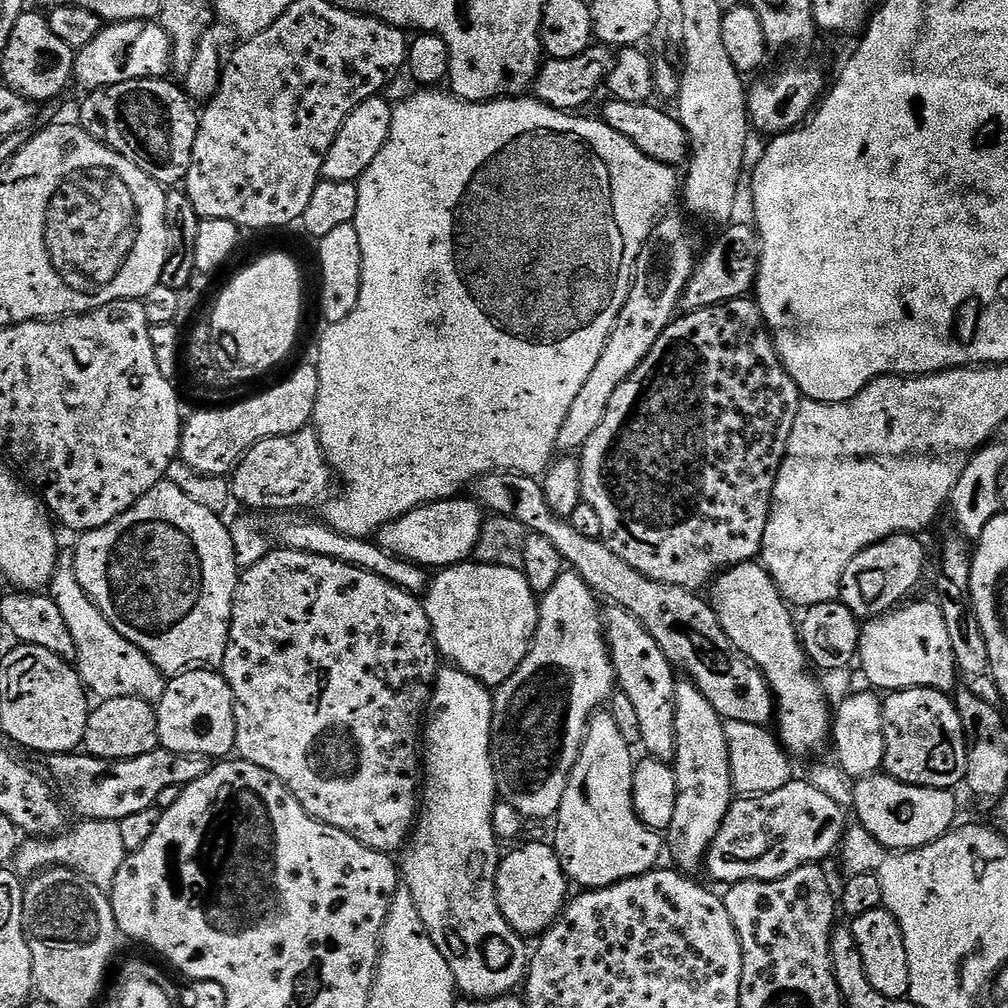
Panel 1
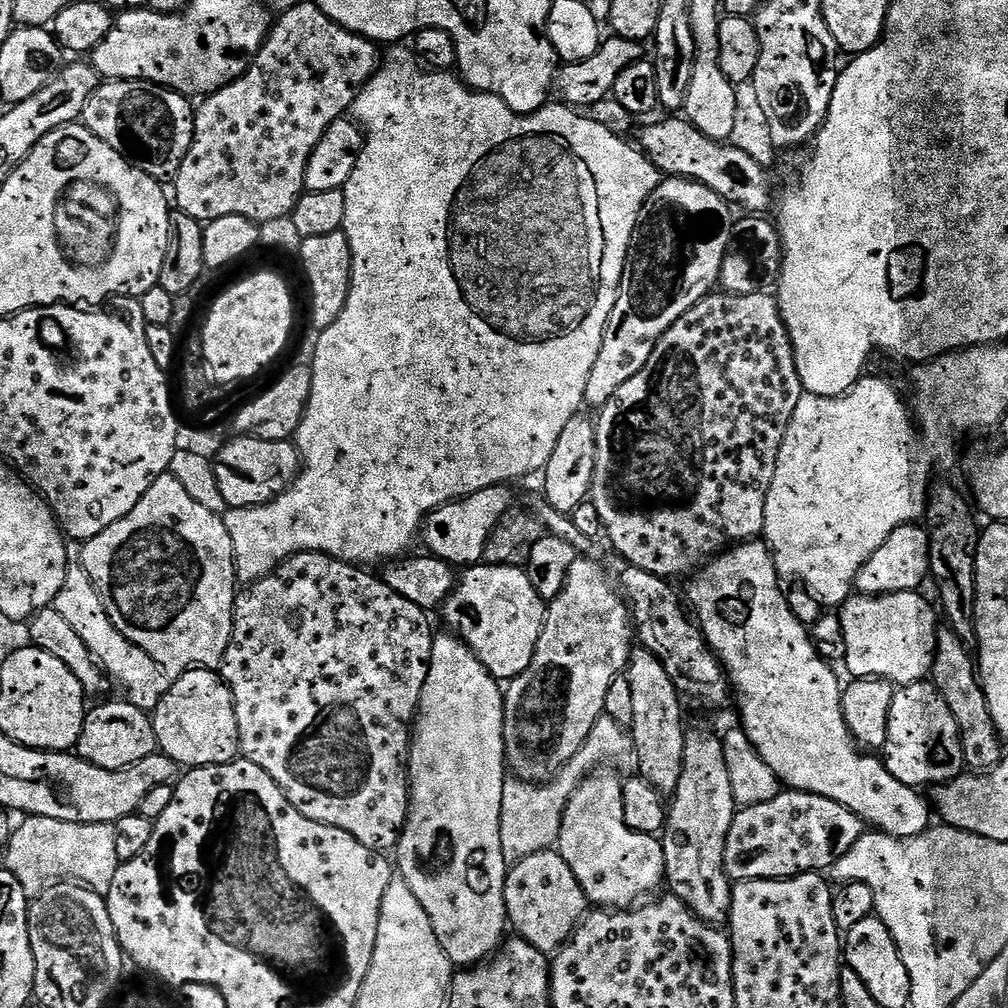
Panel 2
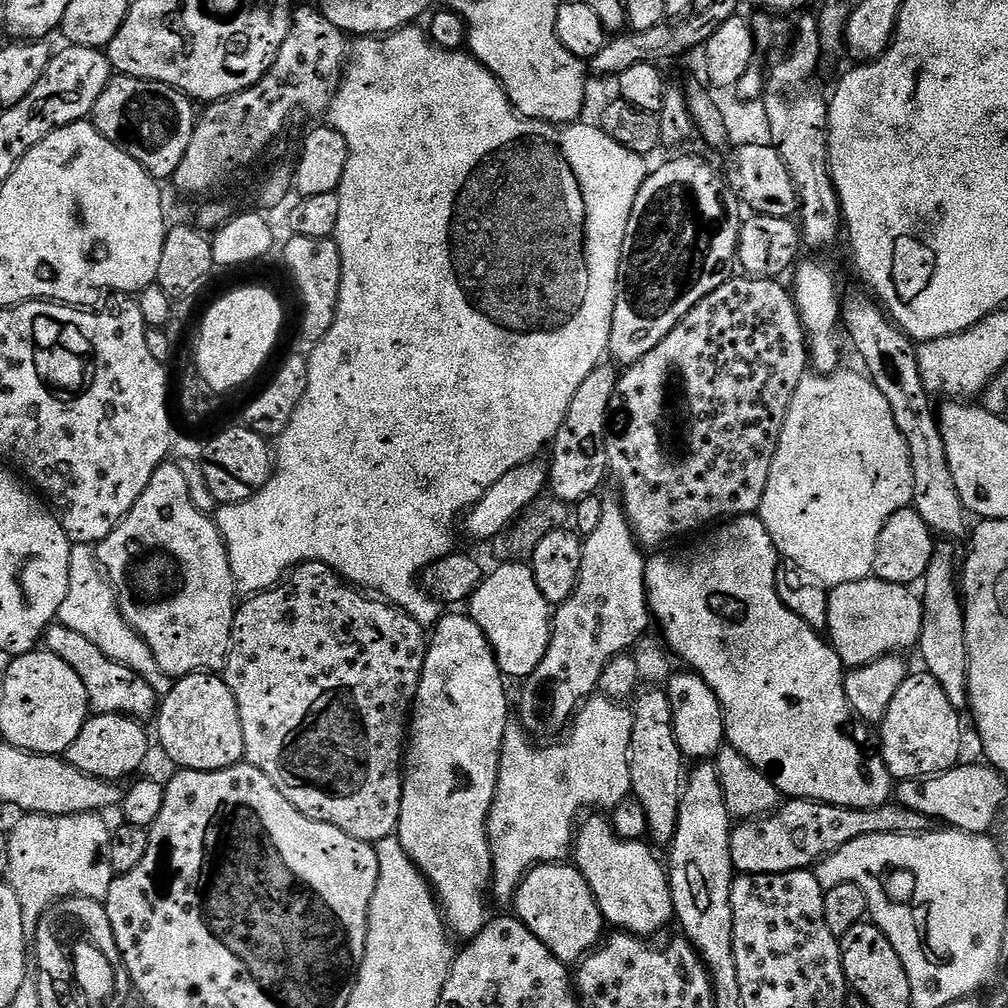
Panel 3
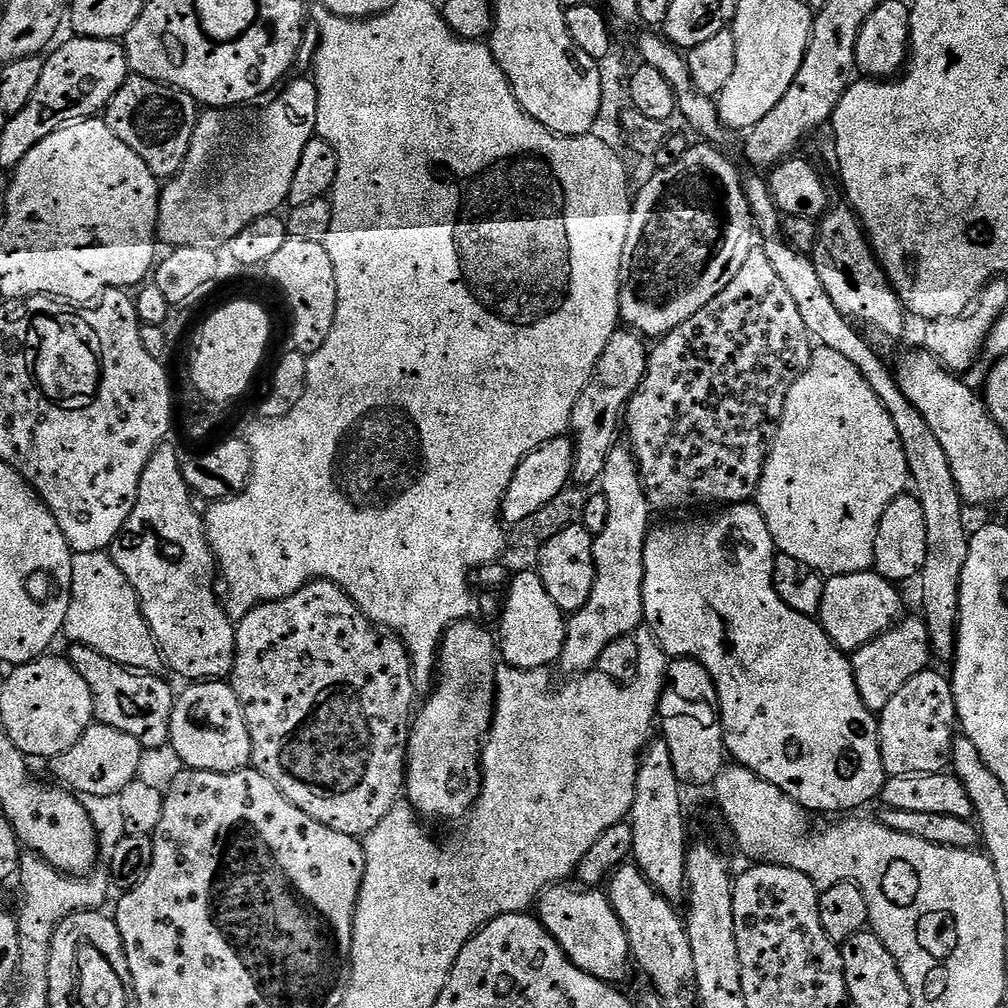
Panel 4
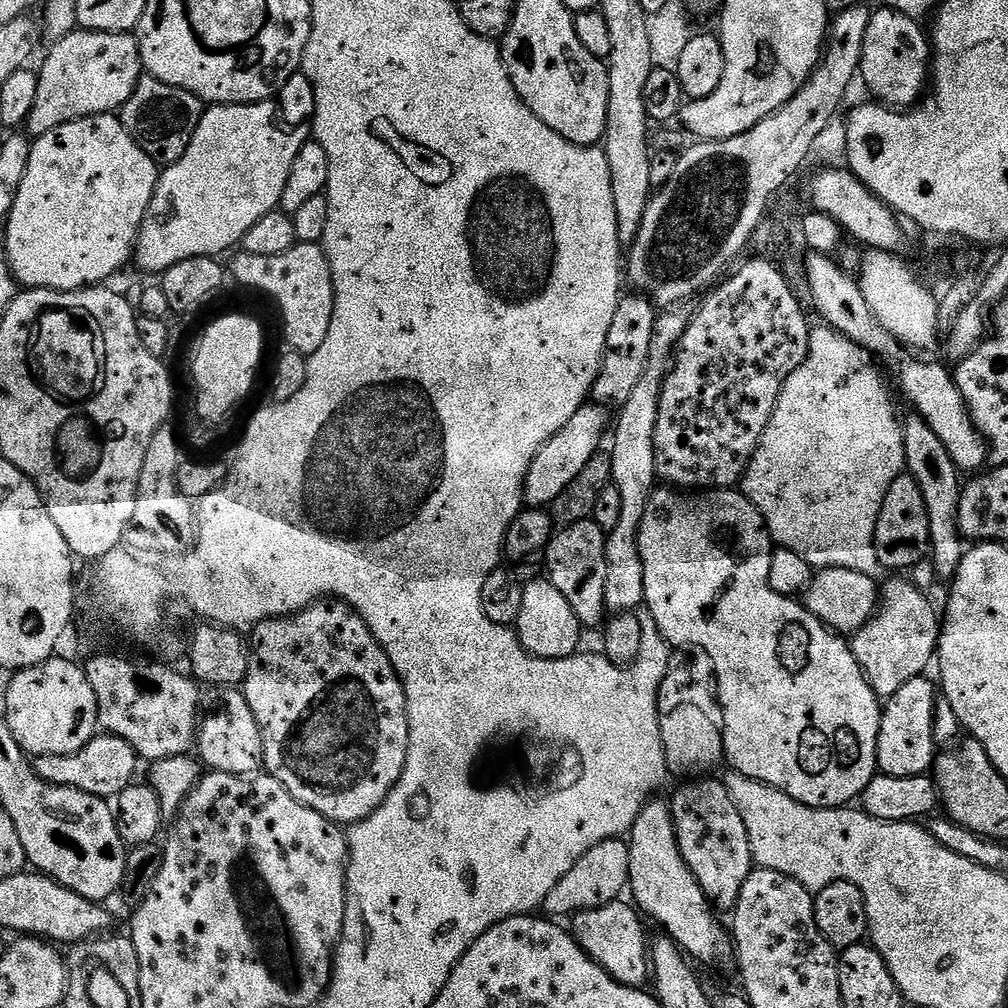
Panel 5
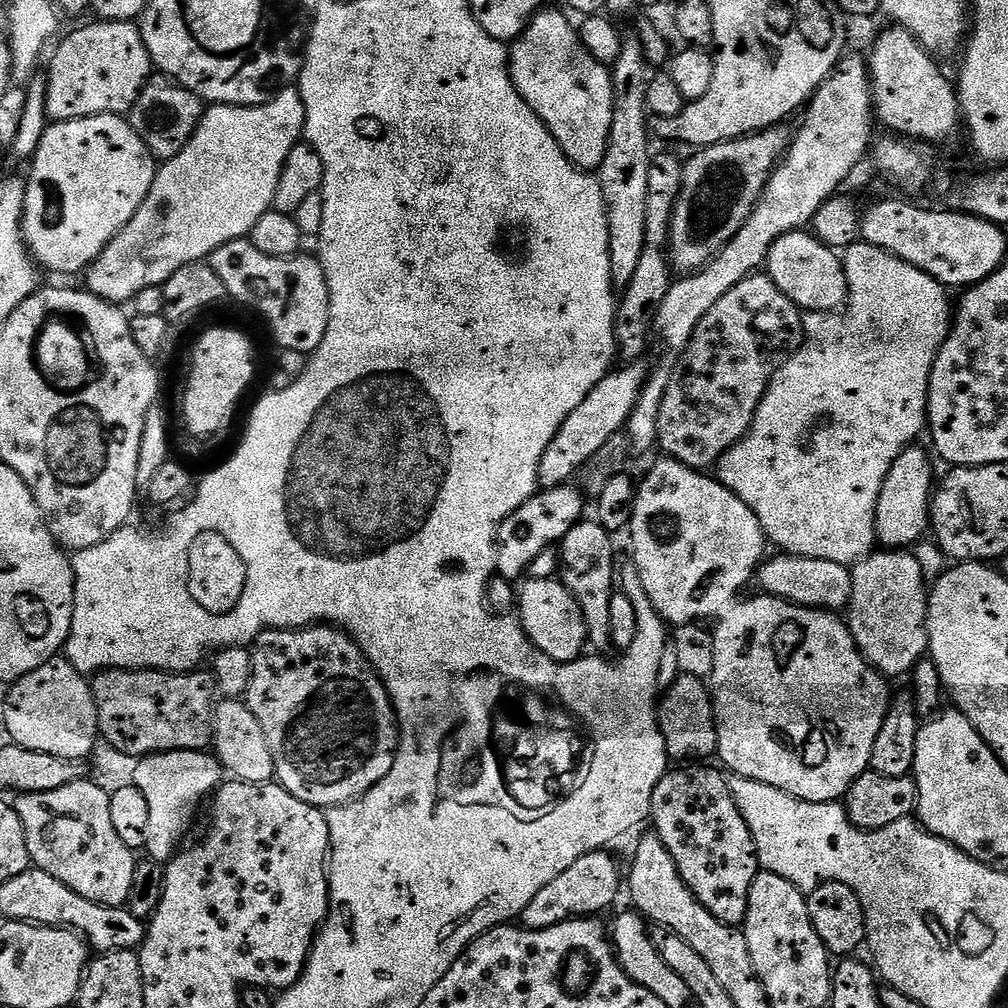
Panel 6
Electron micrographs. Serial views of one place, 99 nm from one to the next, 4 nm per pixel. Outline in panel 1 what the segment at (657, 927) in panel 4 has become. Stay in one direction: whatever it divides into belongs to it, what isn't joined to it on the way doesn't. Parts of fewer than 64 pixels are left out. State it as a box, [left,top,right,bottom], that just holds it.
[554,711,666,889]

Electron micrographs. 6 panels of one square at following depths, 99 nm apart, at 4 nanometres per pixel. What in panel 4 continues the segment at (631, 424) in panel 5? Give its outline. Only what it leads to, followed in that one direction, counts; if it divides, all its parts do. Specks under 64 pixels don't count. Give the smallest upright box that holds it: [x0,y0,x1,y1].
[558,446,650,674]

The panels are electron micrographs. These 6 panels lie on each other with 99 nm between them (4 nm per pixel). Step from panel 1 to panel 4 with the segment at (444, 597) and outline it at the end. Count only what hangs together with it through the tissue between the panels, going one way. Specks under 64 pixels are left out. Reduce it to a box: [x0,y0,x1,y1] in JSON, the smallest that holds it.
[498,571,566,672]

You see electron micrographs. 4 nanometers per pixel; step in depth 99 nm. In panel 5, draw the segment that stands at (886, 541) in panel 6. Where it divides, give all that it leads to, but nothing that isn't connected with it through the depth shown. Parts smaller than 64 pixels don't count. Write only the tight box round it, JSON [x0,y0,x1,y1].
[874,474,930,574]

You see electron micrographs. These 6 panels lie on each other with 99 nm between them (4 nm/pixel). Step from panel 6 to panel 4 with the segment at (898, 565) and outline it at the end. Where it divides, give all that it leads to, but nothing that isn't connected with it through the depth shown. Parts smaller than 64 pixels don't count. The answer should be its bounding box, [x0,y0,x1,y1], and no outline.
[850,615,933,714]

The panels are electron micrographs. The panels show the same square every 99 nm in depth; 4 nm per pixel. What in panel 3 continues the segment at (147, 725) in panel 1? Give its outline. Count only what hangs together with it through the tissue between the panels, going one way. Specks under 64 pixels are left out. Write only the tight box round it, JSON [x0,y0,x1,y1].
[66,714,148,782]

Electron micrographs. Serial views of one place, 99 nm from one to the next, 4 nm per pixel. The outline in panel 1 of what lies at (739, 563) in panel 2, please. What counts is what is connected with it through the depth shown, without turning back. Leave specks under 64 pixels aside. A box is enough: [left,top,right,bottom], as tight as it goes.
[710,563,957,850]

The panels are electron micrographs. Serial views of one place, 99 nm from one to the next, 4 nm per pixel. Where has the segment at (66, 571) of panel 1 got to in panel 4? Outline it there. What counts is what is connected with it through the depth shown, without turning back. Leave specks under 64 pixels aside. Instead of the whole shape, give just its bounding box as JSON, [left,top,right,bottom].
[62,551,165,674]

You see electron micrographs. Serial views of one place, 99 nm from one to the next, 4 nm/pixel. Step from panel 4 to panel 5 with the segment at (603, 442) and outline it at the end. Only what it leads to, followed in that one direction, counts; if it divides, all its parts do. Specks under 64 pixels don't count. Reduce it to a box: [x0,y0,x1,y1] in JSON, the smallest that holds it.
[591,295,658,406]

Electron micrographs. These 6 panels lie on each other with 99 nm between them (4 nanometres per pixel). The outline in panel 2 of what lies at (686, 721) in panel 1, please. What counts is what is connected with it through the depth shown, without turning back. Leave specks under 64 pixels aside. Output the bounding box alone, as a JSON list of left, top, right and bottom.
[662,728,737,925]

